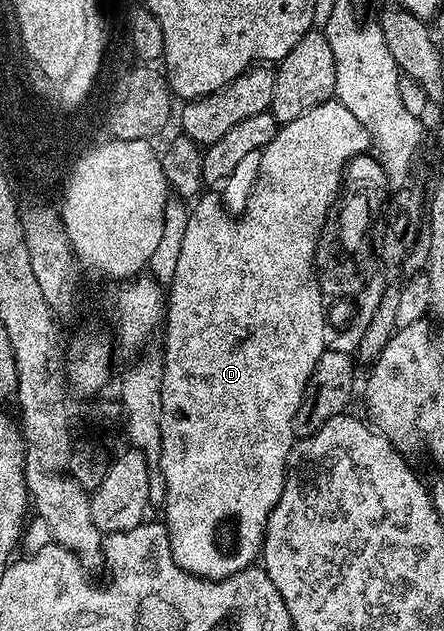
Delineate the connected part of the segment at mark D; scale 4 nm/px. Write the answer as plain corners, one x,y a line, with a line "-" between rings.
329,101
318,105
314,109
310,109
310,113
302,113
302,117
298,117
298,121
290,121
283,124
277,130
274,141
270,141
259,152
258,160
260,159
260,176
256,179
256,184
252,187
252,196
248,199
248,204
244,207
244,216
235,223
230,216
224,212
224,207
220,204
220,199
216,195
201,194
199,198
191,204
188,213
188,224
186,225
186,234
182,237
182,250
178,256
178,265
174,268
174,277
171,283
166,287
166,314
162,320
164,331
164,355
162,354
162,362
164,368
162,369
162,417
160,424
162,425
162,445
160,446
160,453
158,456
158,470
164,479
165,483
165,501
162,506
162,522
168,528
168,536
170,537
170,549
174,553
174,561
182,569
186,569
192,575
197,575
203,579
225,579
234,573
238,573
242,569
253,566
261,558
262,548
264,546
264,534
266,533
266,525
270,513
274,509
274,505
278,505
278,497
282,497
282,489
284,488
284,473
288,465
288,455
292,451
294,442
294,424
296,422
296,414
300,408
300,402
304,399
304,390
310,381
310,373
314,373
314,365
318,361
318,357
322,357
322,353
326,350
326,339
324,343
324,306
326,300
324,294
320,292
318,281
314,281
312,275
312,267
308,267
308,259
314,258
312,255
312,239
316,239
316,227
320,227
320,219
324,219
324,207
328,207
328,199
332,199
332,191
336,191
336,171
340,171
340,163
349,161
353,152
358,151
362,153
362,149
366,149
370,144
370,136
368,131
363,128
363,125
350,113
349,109
337,101

